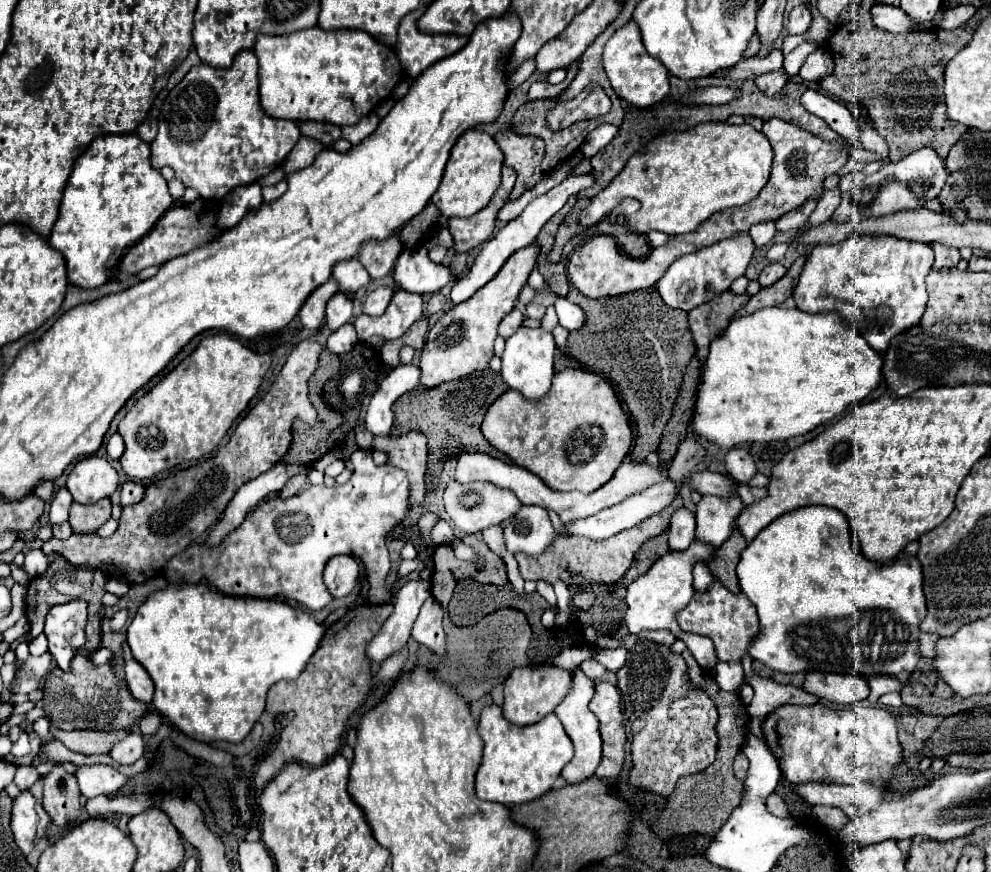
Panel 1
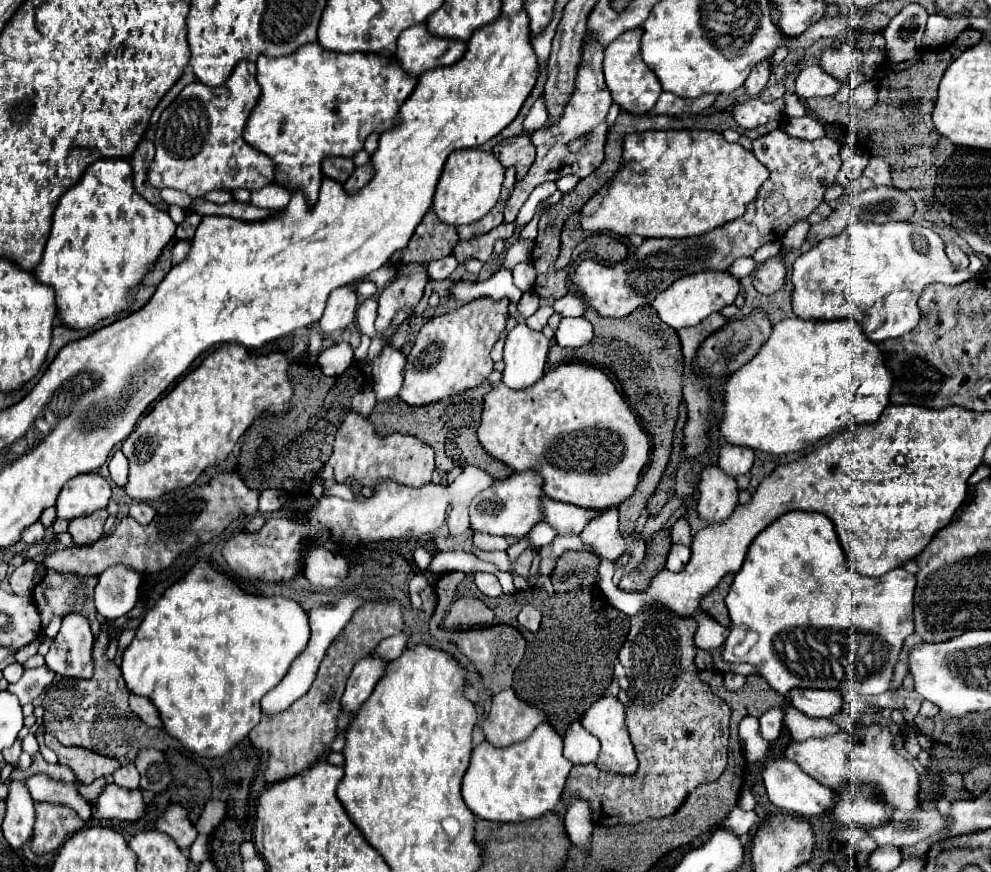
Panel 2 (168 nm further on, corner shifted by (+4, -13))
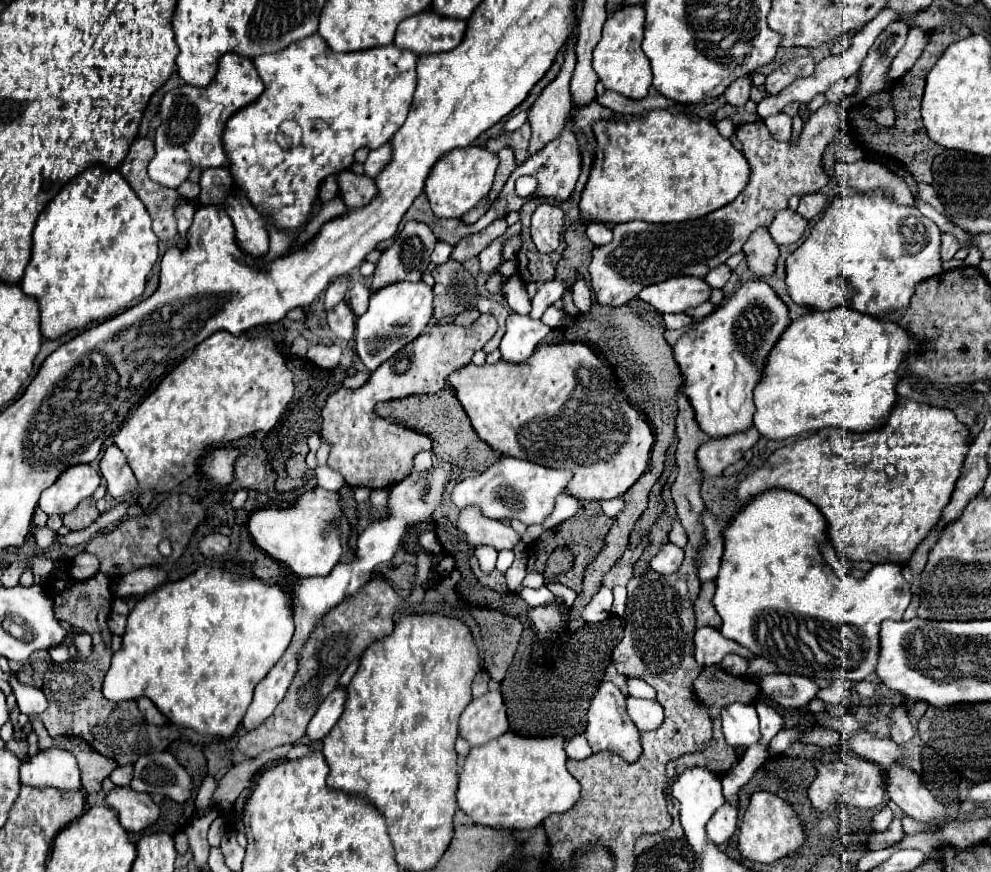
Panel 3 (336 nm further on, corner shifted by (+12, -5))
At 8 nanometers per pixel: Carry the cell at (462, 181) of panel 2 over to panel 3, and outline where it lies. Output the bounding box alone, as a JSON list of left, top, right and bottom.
[424,146,498,218]

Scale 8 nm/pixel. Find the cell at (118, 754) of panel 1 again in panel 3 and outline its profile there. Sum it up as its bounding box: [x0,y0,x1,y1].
[110,766,132,786]

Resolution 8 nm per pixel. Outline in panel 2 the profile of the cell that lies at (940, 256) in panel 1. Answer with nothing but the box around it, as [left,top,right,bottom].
[946,242,968,268]

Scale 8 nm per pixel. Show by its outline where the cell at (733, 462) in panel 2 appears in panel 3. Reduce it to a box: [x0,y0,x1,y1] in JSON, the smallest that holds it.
[674,280,788,438]

